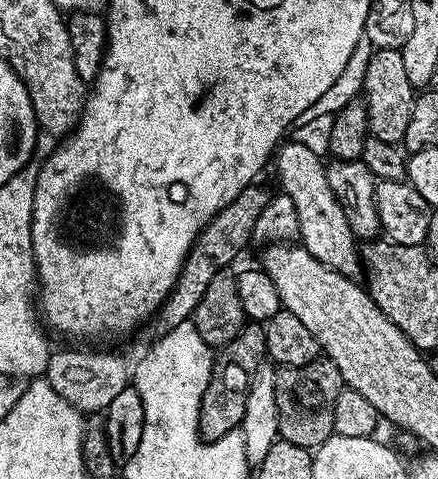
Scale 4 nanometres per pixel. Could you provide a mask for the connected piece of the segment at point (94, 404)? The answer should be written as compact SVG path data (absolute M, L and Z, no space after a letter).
M63 350L60 354L59 351L52 353L45 377L54 392L67 400L83 416L106 411L107 405L129 384L126 360L119 354L106 354L103 350Z

